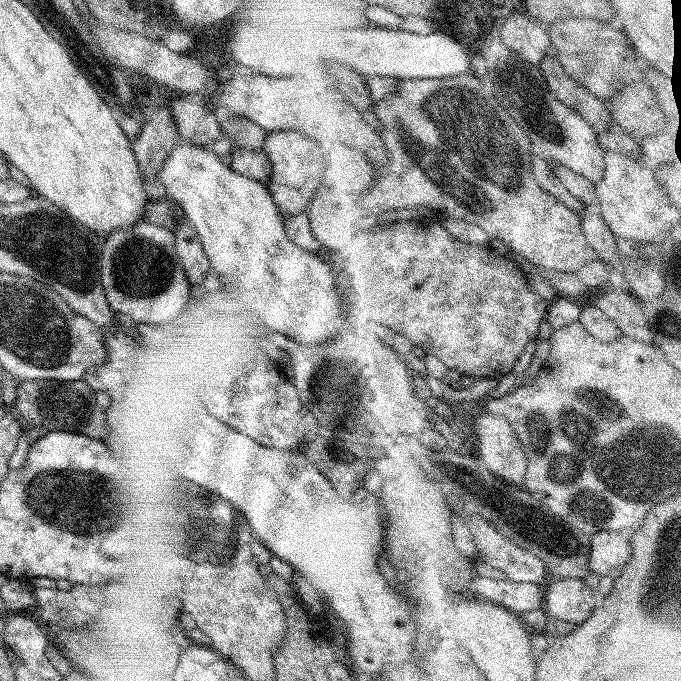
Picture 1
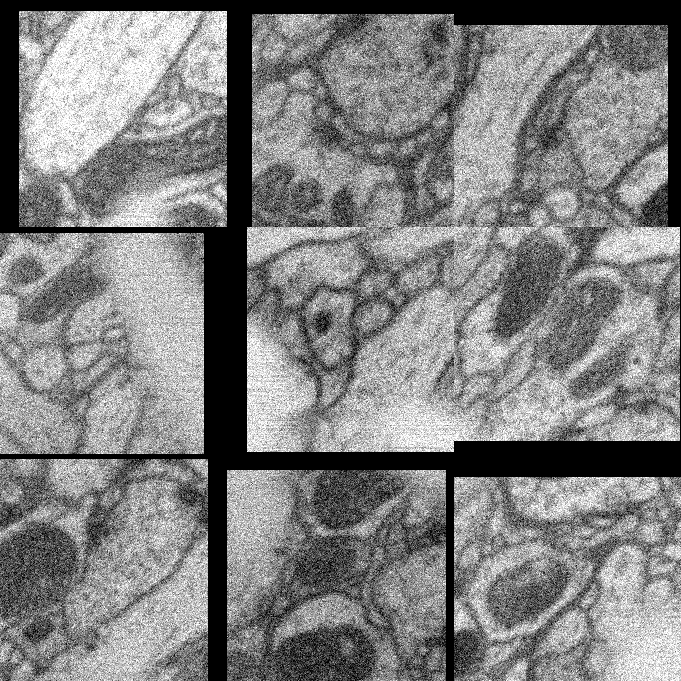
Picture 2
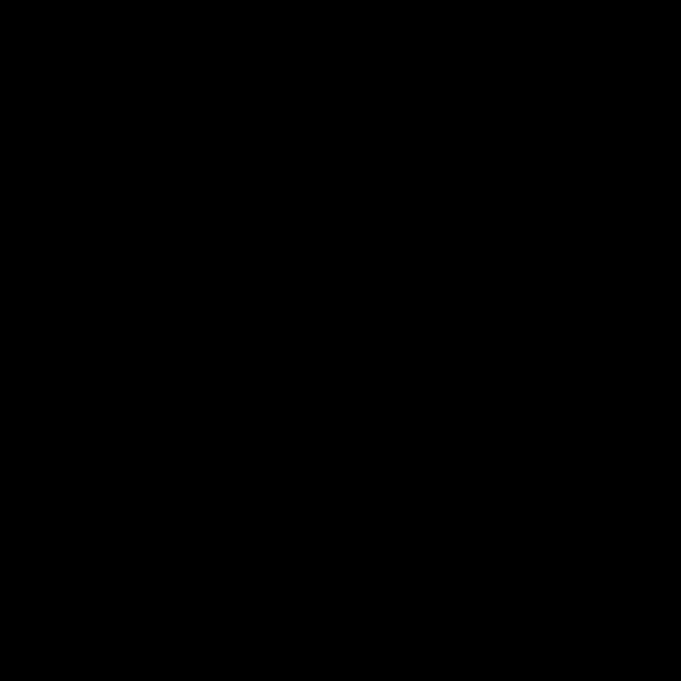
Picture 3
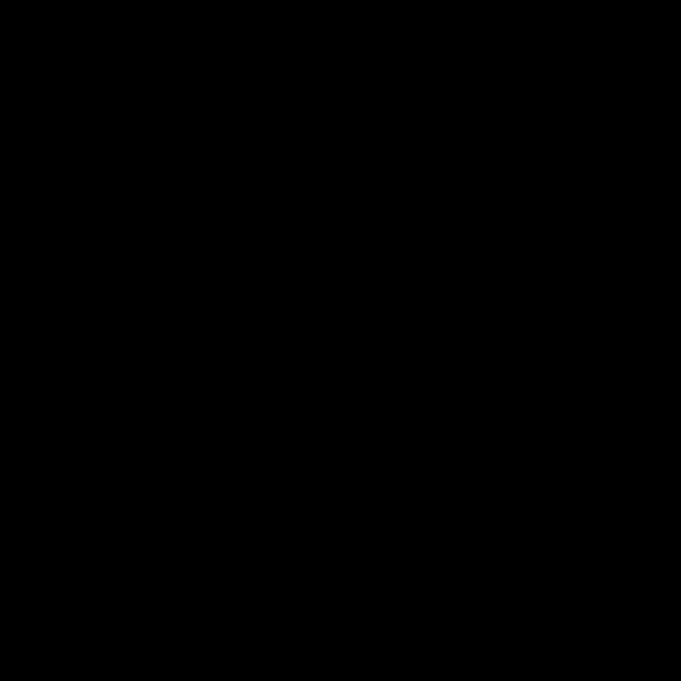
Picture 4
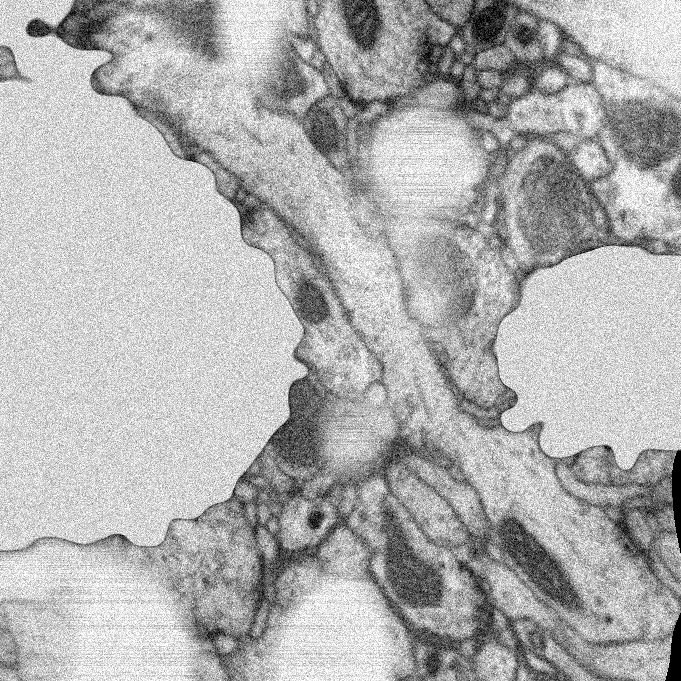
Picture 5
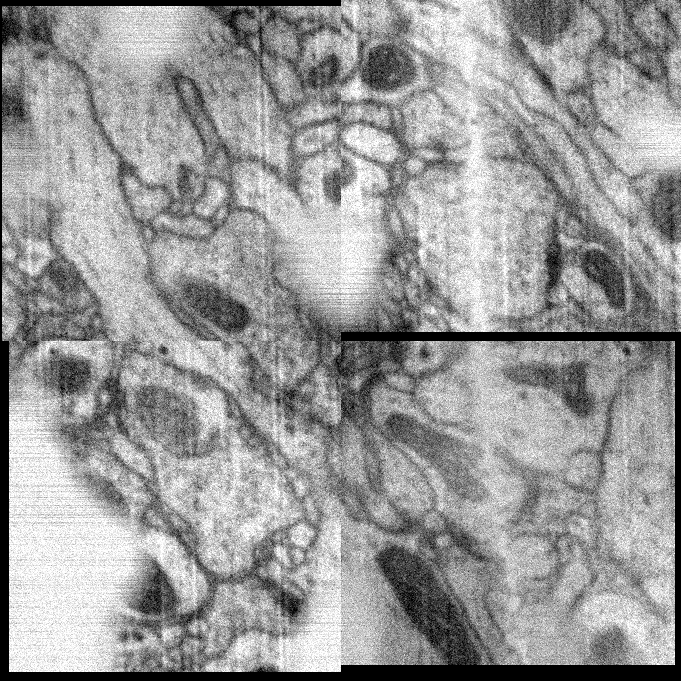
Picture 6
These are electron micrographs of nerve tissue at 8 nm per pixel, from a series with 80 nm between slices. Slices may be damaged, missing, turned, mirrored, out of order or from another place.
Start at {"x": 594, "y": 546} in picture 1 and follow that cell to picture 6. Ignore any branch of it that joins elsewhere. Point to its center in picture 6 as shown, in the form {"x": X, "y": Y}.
{"x": 584, "y": 471}

